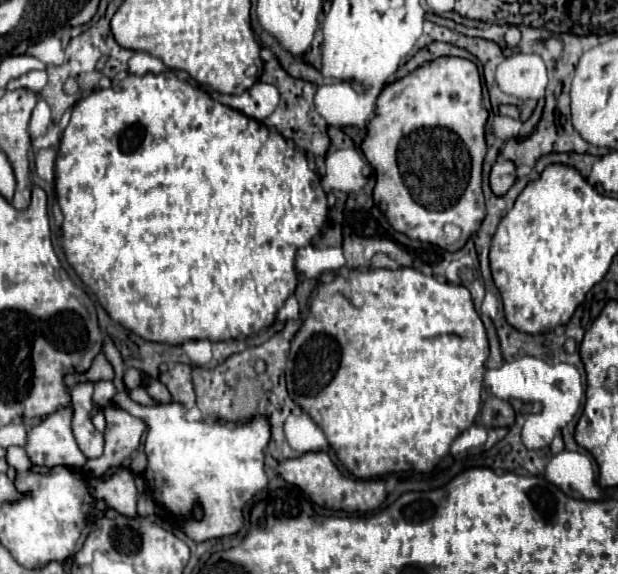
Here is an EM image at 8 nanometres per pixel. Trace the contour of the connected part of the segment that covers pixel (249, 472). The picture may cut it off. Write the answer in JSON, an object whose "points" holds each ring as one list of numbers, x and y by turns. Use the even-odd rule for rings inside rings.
{"points":[[105,336,103,354,115,370,113,382,117,384,117,394,113,400,129,414,141,418,147,426,145,454,149,464,143,478,151,490,151,496,155,488,155,498,165,508,169,508,169,512,181,516,183,532,195,542,235,534,243,526,241,510,245,502,249,502,267,484,267,474,263,466,263,450,271,440,267,418,257,416,247,424,237,424,235,428,229,428,225,422,187,422,183,420,183,406,177,402,141,406,133,402,125,392,125,384,121,382,125,366,119,350,109,336],[195,502,205,508,205,516,201,522,189,520,189,512,193,510]]}

